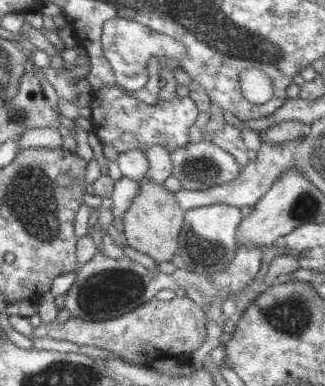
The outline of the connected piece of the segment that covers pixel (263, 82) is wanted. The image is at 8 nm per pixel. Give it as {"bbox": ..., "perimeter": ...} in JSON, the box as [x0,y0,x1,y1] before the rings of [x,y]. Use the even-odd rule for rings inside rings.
{"bbox":[238,67,272,105],"perimeter":[[[254,67],[240,70],[238,83],[242,97],[252,105],[262,105],[272,97],[271,79]]]}

